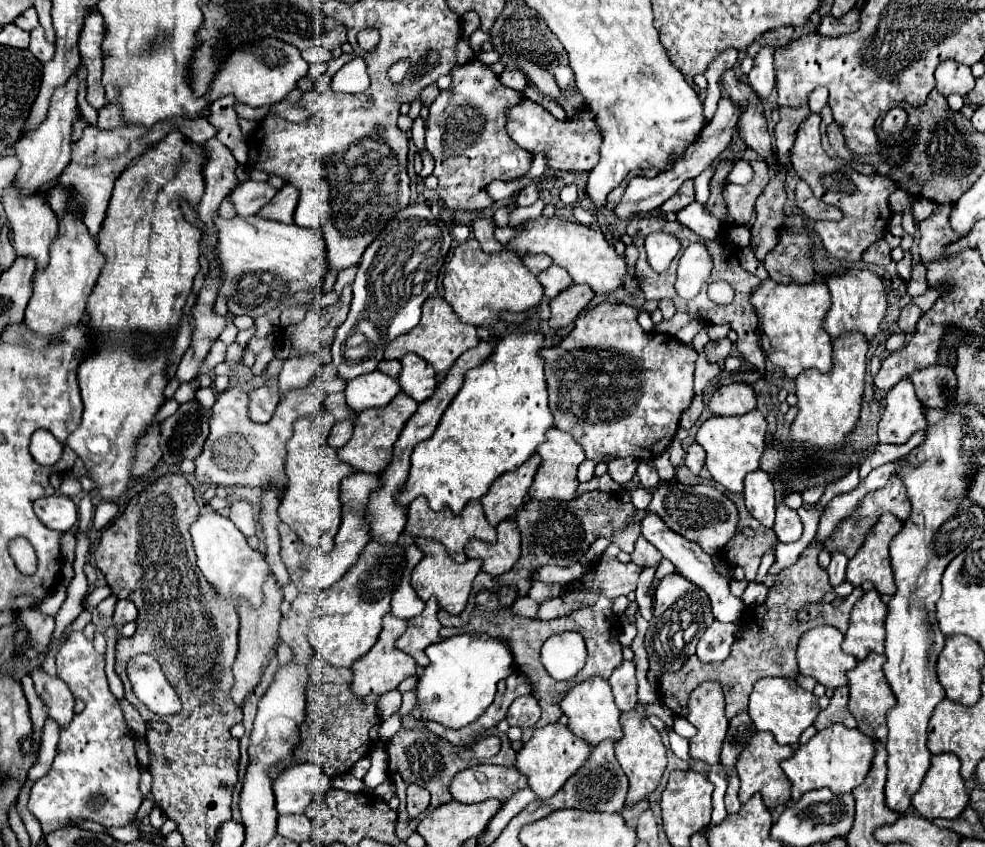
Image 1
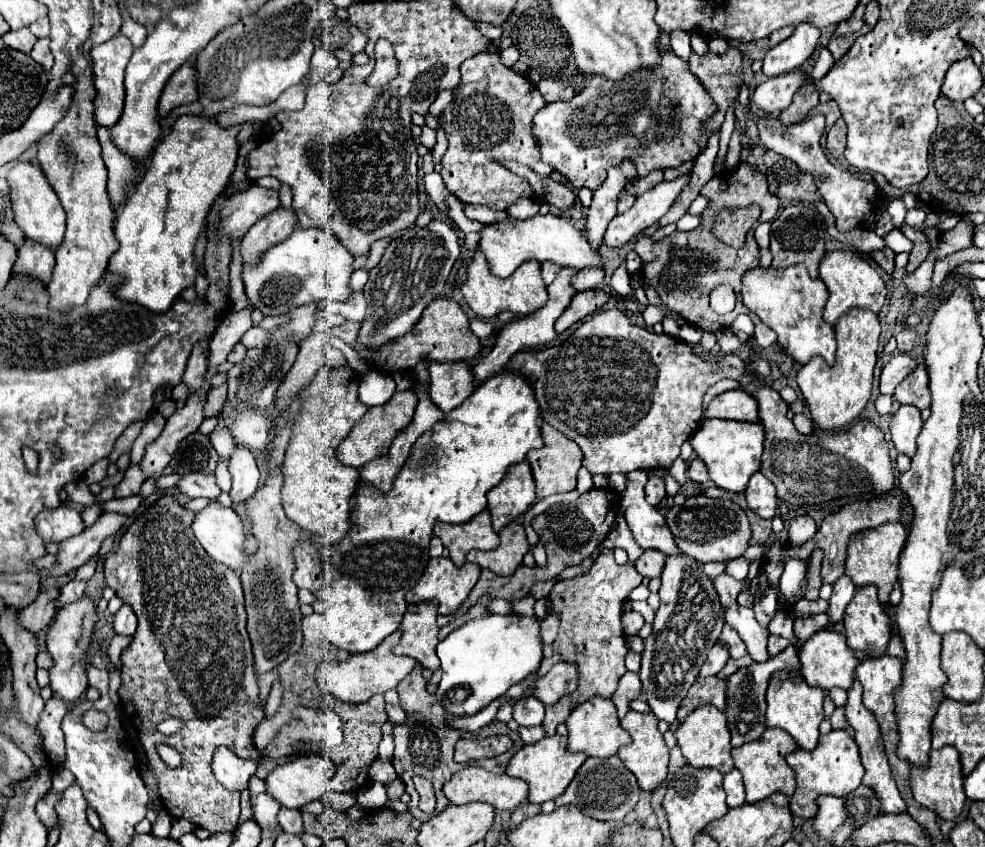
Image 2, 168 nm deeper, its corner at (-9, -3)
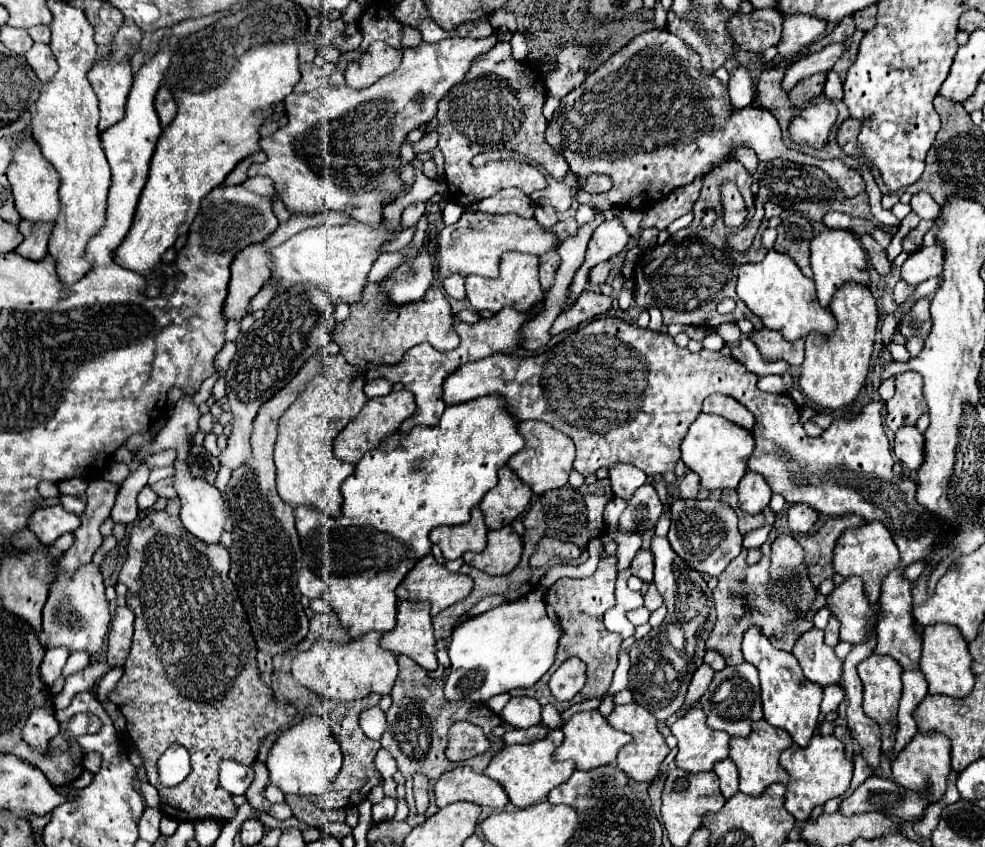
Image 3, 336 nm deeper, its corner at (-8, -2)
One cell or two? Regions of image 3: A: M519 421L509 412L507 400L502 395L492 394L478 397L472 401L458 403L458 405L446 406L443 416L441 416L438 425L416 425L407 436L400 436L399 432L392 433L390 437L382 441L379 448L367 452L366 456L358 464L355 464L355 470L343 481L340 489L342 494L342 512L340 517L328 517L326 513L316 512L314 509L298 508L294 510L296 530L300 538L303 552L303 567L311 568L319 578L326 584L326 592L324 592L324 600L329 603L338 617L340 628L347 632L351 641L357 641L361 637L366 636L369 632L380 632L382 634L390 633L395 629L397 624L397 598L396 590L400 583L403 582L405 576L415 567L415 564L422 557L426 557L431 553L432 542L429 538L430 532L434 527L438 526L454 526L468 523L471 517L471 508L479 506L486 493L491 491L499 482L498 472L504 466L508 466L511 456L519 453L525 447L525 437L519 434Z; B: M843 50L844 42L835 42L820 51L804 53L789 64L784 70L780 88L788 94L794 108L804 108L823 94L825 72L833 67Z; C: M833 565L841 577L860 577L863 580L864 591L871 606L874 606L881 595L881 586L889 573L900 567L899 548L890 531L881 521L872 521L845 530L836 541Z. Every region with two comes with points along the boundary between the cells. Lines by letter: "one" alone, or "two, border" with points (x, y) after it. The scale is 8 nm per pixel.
A: one
B: two, border (824, 72), (815, 72), (801, 80), (787, 93)
C: one

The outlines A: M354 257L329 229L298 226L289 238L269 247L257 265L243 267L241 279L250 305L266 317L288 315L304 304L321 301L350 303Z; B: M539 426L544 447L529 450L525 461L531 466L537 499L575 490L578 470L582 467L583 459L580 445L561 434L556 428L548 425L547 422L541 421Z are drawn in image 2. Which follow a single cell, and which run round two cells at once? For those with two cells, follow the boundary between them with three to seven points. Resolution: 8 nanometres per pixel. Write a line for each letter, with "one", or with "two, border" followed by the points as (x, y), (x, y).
A: one
B: one

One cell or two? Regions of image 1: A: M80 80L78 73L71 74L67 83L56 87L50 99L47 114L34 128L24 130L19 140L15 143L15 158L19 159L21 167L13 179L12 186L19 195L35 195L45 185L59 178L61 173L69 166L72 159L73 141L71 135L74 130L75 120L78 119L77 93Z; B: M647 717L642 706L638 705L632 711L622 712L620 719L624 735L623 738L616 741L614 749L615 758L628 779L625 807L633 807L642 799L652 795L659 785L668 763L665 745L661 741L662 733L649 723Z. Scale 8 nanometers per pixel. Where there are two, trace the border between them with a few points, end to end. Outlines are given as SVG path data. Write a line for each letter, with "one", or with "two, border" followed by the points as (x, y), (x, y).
A: one
B: one

